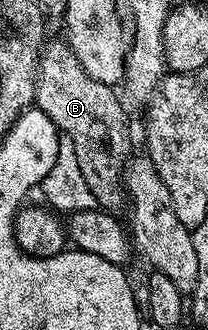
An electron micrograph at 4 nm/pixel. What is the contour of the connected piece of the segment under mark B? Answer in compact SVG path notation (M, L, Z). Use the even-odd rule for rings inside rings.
M48 39L39 53L38 70L35 72L35 103L34 105L47 114L62 135L66 135L76 151L77 162L80 164L81 174L92 191L96 205L102 211L112 214L125 206L126 193L123 190L123 168L130 160L131 134L127 122L127 114L112 85L97 82L85 74L77 56L73 54L64 39Z

